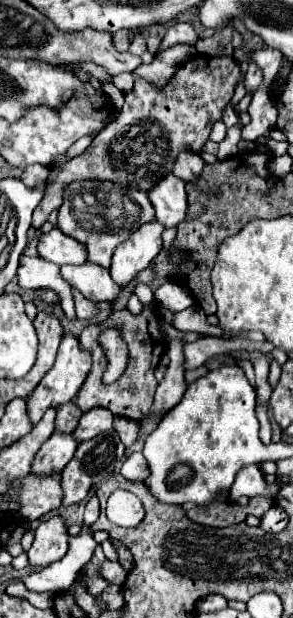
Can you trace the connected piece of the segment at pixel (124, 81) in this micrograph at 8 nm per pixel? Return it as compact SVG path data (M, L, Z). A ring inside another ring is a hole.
M123 73L123 75L117 75L117 77L115 77L115 87L117 87L119 91L123 91L123 93L129 93L129 91L133 89L133 83L135 83L135 75Z

